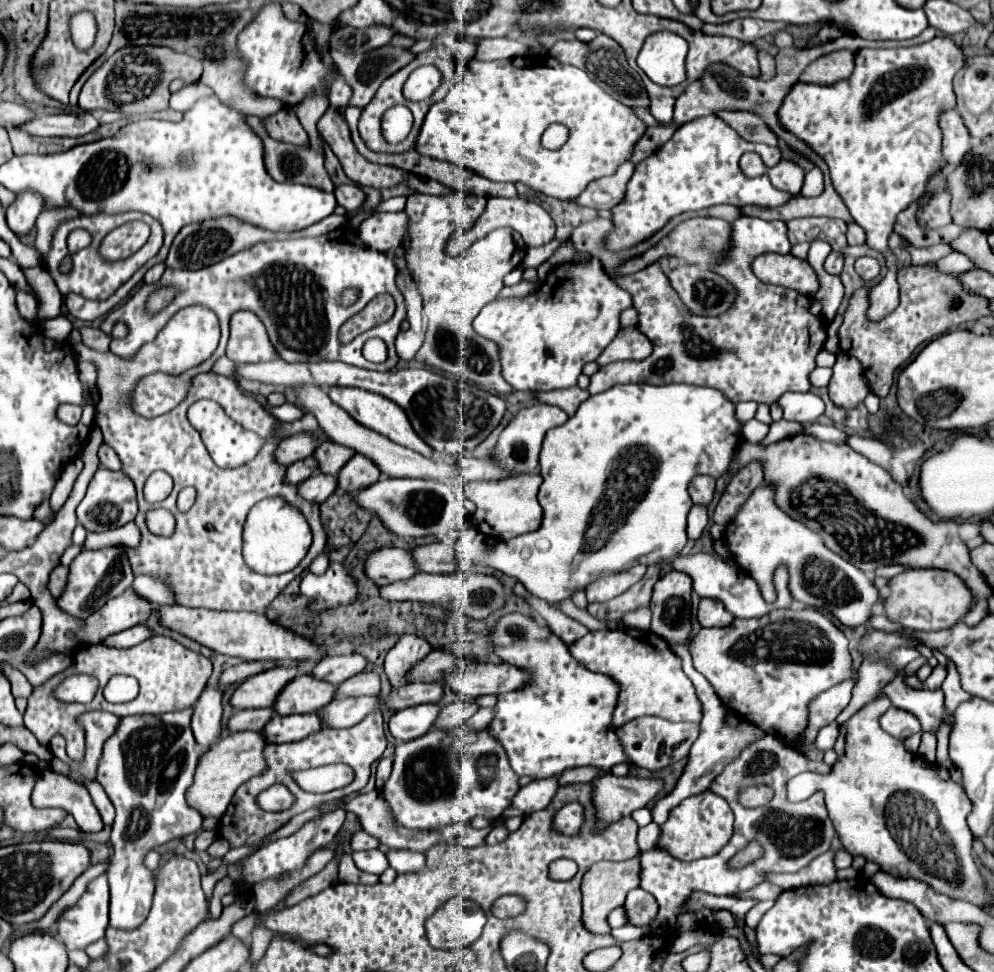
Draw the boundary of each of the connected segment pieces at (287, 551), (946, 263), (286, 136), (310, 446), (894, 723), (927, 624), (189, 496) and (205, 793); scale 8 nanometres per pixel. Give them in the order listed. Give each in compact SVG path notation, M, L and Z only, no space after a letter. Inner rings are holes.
M266 498L258 502L243 530L243 558L258 573L281 574L294 569L306 556L312 543L312 533L302 512L284 498ZM289 555L289 561L286 561Z
M952 252L946 258L934 262L934 266L938 270L942 268L942 272L954 272L954 274L962 274L962 272L968 272L968 270L976 268L976 264L968 256L962 256L962 252Z
M280 110L278 114L266 118L264 122L266 122L266 130L276 140L294 142L294 144L302 144L302 146L308 142L308 134L302 128L294 110Z
M300 432L290 438L284 438L276 450L276 460L280 464L294 464L298 460L304 460L314 454L314 448L318 448L318 436L312 432Z
M890 706L888 712L882 714L880 726L886 734L892 734L892 736L902 738L902 740L920 732L920 722L910 712L904 712L904 710L894 708L894 706Z
M904 570L890 580L890 590L890 596L882 602L888 618L918 632L952 628L976 604L974 592L970 592L958 574L948 570Z
M184 488L178 494L178 510L180 512L186 512L194 504L194 498L196 498L196 490L194 488Z
M246 730L246 732L238 732L238 734L234 732L222 738L218 744L214 744L214 748L210 748L200 758L194 774L194 784L188 788L188 802L196 810L200 810L202 816L220 818L226 812L238 786L242 786L246 780L264 772L266 768L264 748L266 748L266 736L262 736L262 732Z

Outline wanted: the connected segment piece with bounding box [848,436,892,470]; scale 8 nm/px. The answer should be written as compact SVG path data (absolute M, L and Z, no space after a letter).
M850 436L848 446L854 448L856 452L864 454L868 460L872 458L874 464L878 464L878 466L882 466L882 468L886 468L886 470L890 468L892 450L890 450L886 444L882 444L882 442L878 442L878 440L866 440L866 438L860 438L860 436Z

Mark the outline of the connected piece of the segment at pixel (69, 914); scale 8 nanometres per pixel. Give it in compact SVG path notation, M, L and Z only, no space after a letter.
M102 874L88 884L82 898L66 908L56 922L58 936L68 950L84 950L104 938L109 925L109 903L108 878Z

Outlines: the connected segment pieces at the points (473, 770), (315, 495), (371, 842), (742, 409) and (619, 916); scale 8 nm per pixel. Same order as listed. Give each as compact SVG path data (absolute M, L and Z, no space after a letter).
M458 726L454 730L430 730L426 736L400 742L396 746L396 758L390 778L382 788L382 796L392 810L392 818L398 826L412 830L438 830L450 824L468 824L472 818L482 816L486 820L496 820L510 806L512 796L520 790L518 774L506 760L506 750L484 730L466 730Z
M312 474L304 484L300 484L300 494L306 496L306 500L312 500L312 502L318 502L322 504L324 500L328 500L334 492L336 492L338 484L336 484L336 476L330 476L330 474Z
M364 830L352 836L352 850L374 850L378 846L380 846L380 840L376 840L376 836L370 836Z
M740 402L740 404L736 404L736 418L742 420L742 424L744 424L744 422L748 422L750 418L754 418L756 408L758 408L756 402Z
M620 906L620 908L612 910L610 916L608 916L608 924L610 924L612 928L620 928L620 926L624 926L624 924L626 924L626 908Z

